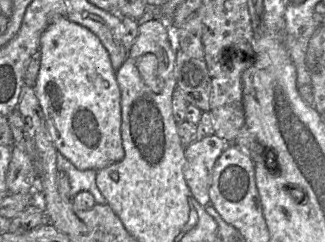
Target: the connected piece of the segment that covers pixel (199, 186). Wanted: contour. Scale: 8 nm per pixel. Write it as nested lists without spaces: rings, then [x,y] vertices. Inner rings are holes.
[[[214,134],[202,139],[197,139],[197,141],[185,149],[185,181],[194,198],[202,207],[205,207],[208,203],[210,203],[209,187],[211,184],[213,169],[217,159],[228,144],[232,143],[227,143]]]

